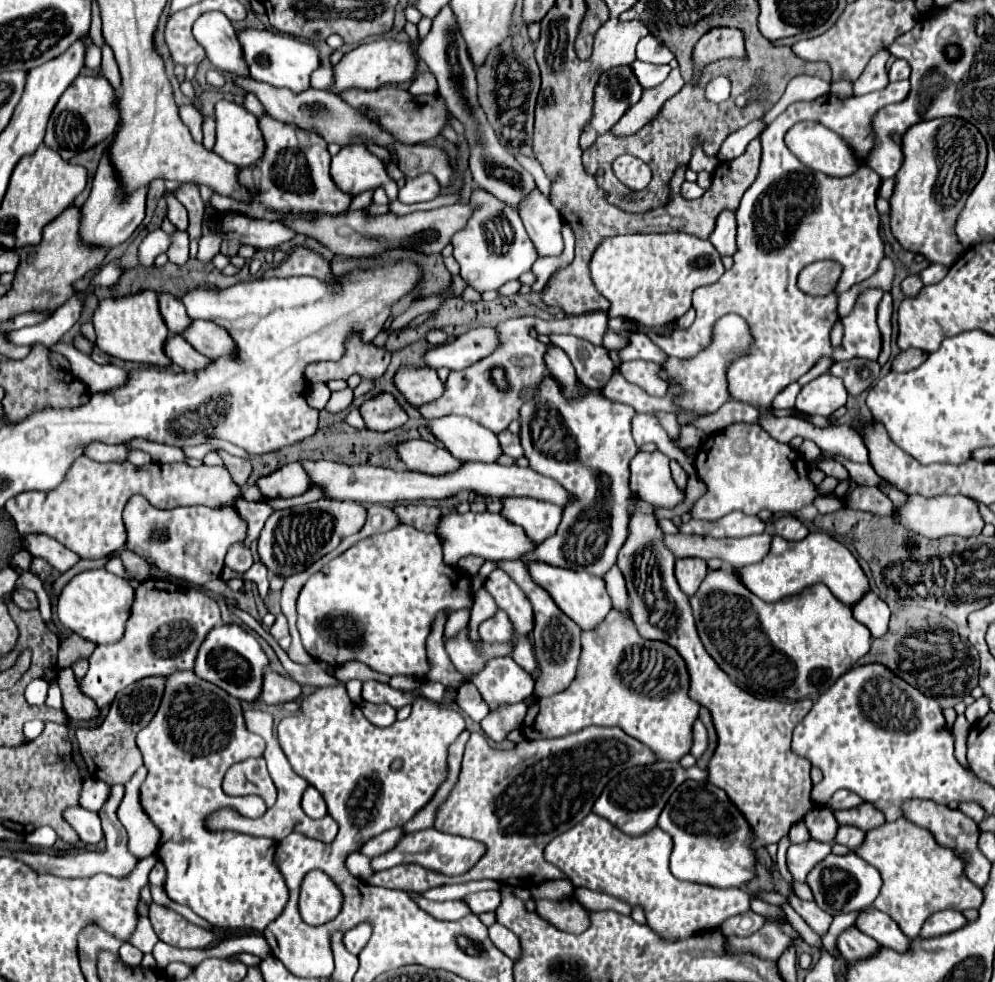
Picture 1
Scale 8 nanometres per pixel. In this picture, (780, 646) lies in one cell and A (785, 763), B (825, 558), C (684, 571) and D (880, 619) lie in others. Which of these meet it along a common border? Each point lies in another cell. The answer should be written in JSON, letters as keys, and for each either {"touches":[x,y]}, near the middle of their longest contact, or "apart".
{"A":{"touches":[726,672]},"B":{"touches":[791,594]},"C":{"touches":[700,585]},"D":{"touches":[860,622]}}

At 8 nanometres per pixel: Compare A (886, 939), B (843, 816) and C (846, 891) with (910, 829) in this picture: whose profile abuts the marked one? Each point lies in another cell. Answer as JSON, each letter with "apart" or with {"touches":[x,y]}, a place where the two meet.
{"A":{"touches":[892,920]},"B":{"touches":[876,827]},"C":{"touches":[876,870]}}

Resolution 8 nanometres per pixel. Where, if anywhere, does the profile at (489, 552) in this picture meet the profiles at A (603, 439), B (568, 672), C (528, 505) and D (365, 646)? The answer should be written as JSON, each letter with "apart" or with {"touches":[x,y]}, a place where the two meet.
{"A":{"touches":[528,551]},"B":{"touches":[508,560]},"C":{"touches":[519,527]},"D":{"touches":[442,551]}}

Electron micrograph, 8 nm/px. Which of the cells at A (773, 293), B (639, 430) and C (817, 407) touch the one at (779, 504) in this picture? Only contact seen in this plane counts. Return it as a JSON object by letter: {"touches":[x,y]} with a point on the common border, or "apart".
{"A":{"touches":[770,434]},"B":{"touches":[694,465]},"C":"apart"}

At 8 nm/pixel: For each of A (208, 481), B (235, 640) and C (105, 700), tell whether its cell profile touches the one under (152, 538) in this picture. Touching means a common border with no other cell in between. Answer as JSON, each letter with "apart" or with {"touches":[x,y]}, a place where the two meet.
{"A":{"touches":[163,509]},"B":"apart","C":{"touches":[185,583]}}

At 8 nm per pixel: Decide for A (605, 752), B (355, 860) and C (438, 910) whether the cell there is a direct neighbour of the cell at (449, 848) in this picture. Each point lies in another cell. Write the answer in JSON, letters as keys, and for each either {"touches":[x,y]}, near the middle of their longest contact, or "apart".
{"A":{"touches":[438,871]},"B":{"touches":[371,866]},"C":"apart"}

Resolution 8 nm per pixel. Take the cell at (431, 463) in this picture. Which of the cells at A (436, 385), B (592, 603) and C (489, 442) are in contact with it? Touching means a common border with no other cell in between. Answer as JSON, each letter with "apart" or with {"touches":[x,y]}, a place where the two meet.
{"A":"apart","B":"apart","C":{"touches":[448,451]}}

